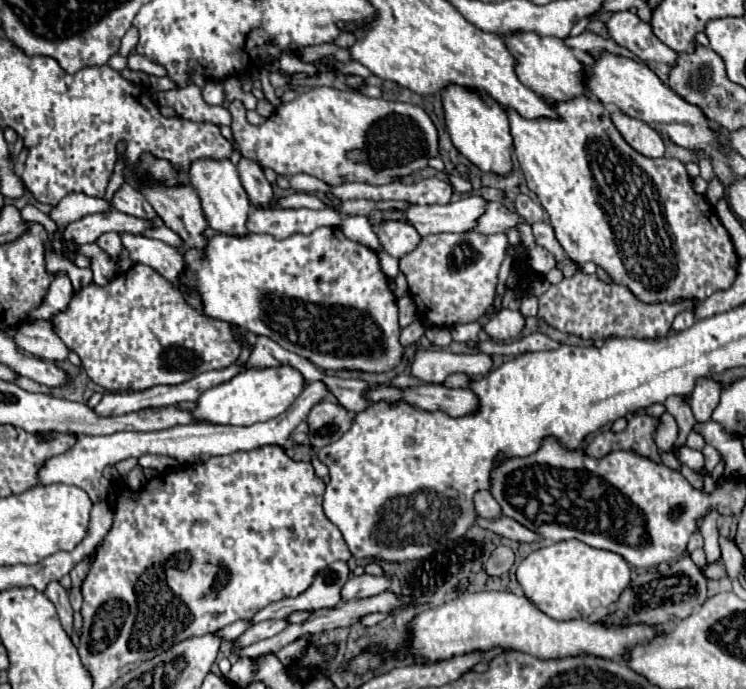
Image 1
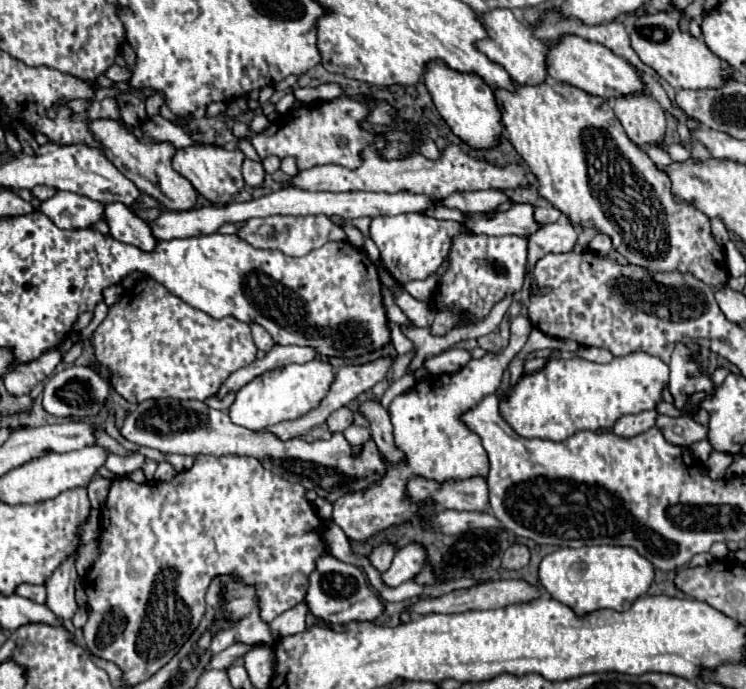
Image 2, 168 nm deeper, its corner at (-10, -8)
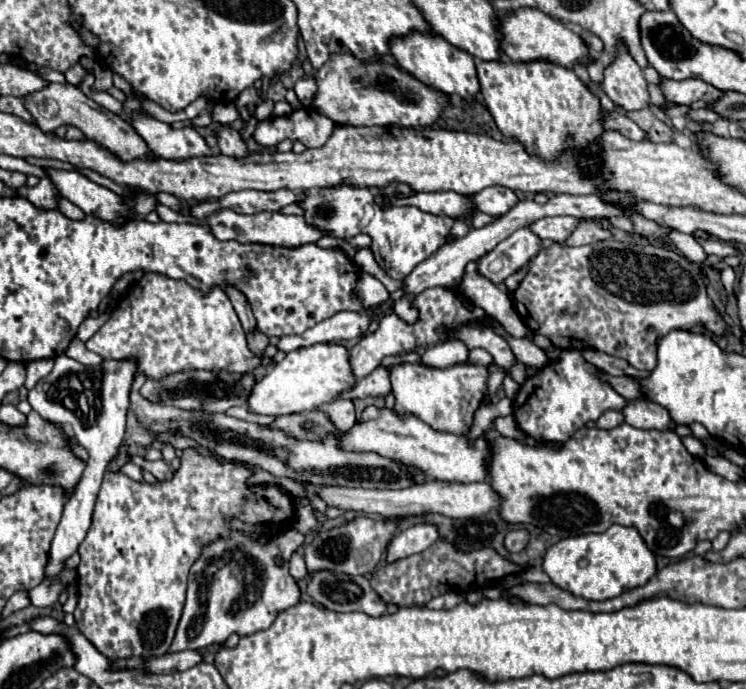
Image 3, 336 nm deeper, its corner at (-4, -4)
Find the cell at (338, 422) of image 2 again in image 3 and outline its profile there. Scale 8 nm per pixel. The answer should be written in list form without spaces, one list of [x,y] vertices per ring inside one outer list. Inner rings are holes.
[[[333,400],[331,404],[325,406],[325,412],[331,418],[331,422],[335,424],[335,428],[341,432],[347,432],[357,422],[351,400]]]

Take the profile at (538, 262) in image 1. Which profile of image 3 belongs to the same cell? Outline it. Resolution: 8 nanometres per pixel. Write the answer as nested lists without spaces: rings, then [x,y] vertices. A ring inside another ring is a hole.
[[[603,240],[581,248],[561,248],[561,244],[555,242],[533,256],[527,276],[513,292],[513,304],[529,330],[547,336],[555,348],[595,348],[627,360],[637,370],[649,372],[657,366],[657,342],[671,330],[703,326],[715,336],[727,334],[727,324],[707,296],[701,272],[685,256],[655,244]]]

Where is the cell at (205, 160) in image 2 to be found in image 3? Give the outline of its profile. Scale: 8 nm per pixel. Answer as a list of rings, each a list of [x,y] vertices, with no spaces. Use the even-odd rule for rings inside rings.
[[[135,114],[131,118],[137,134],[147,142],[149,150],[165,160],[189,160],[193,156],[213,156],[215,152],[203,140],[203,136],[193,128],[173,130],[169,124],[163,124],[151,116]]]

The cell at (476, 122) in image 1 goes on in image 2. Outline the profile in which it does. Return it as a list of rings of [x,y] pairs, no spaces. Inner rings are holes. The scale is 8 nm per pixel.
[[[427,64],[427,72],[423,72],[423,84],[427,86],[439,114],[443,116],[443,120],[451,126],[451,130],[461,140],[465,140],[471,148],[491,148],[491,146],[495,146],[495,142],[503,134],[501,110],[495,102],[493,90],[487,84],[483,84],[483,80],[479,80],[479,76],[463,76],[463,72],[451,72],[451,68],[443,68],[443,64]]]

